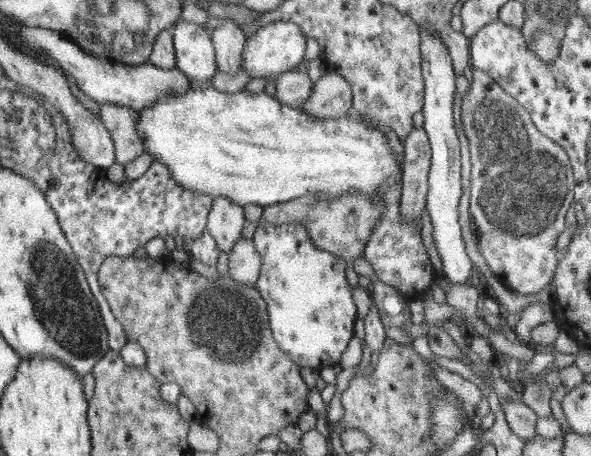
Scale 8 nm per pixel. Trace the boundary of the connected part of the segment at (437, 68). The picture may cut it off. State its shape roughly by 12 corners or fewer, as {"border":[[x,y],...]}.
{"border":[[420,28],[423,129],[430,143],[426,210],[441,276],[470,284],[458,223],[456,76],[445,42]]}

